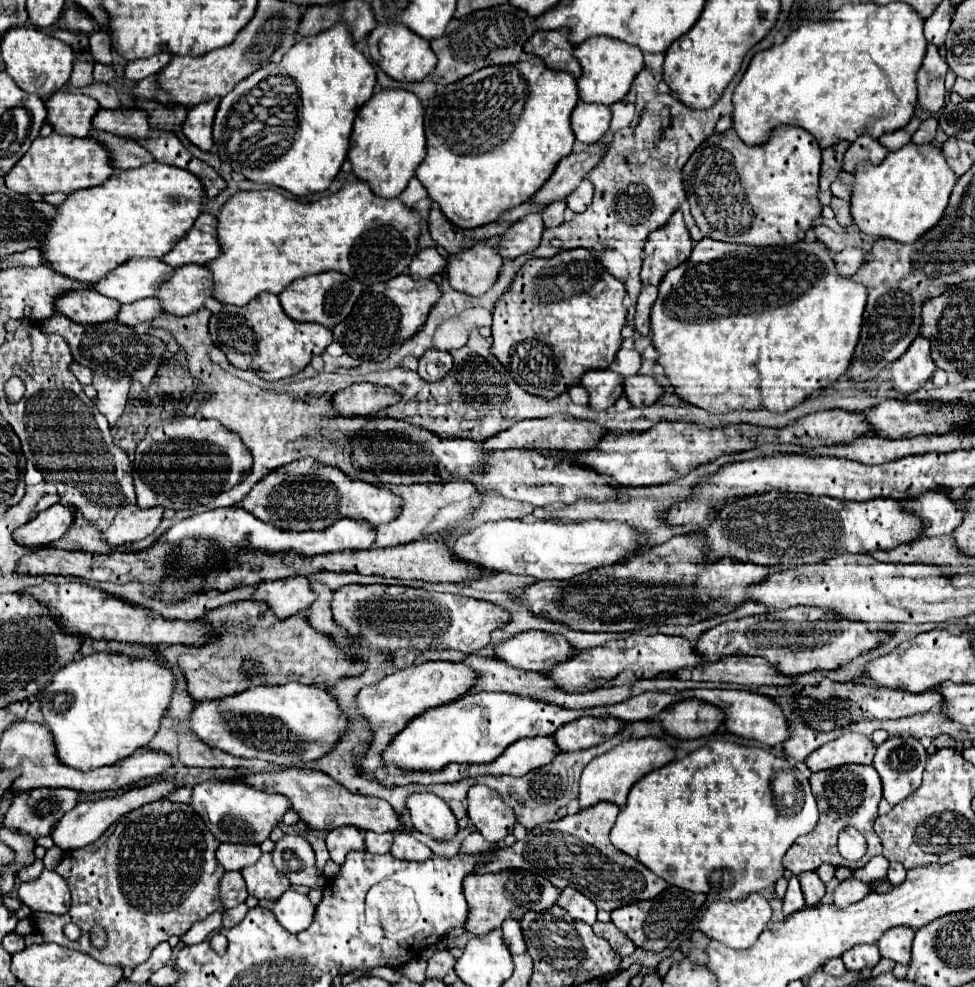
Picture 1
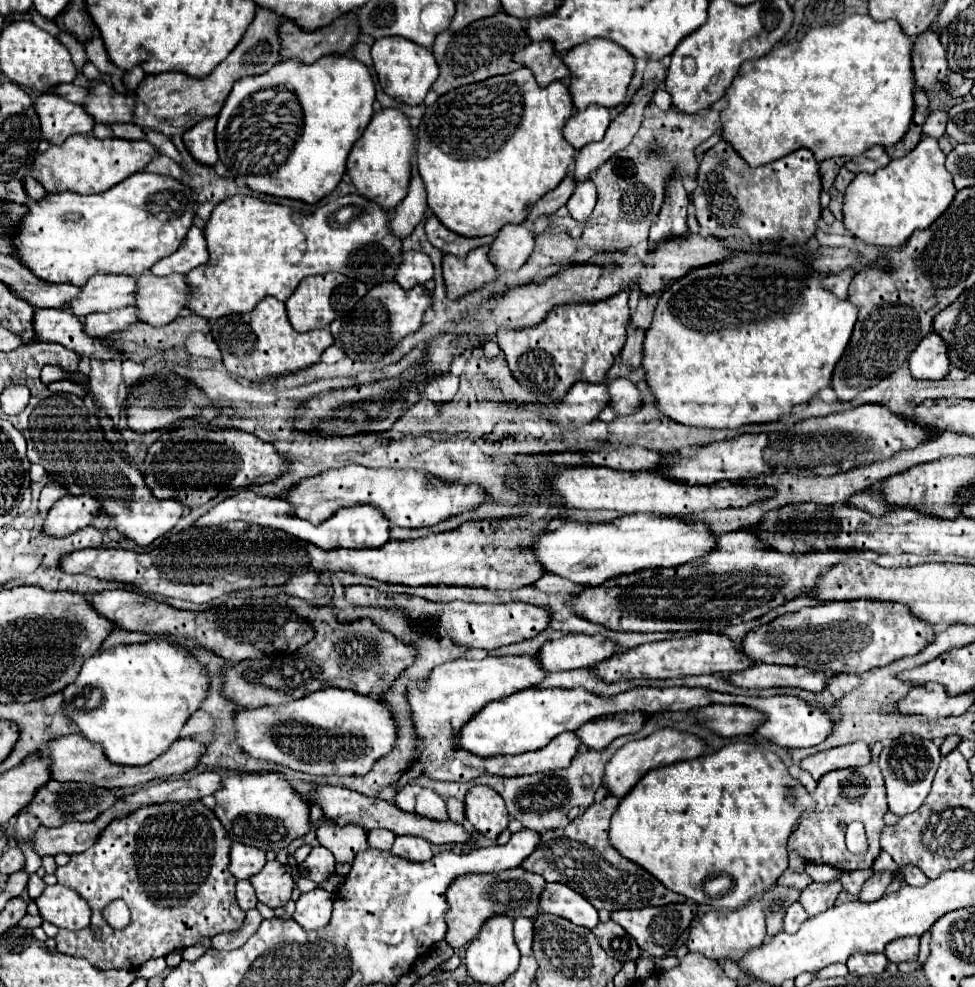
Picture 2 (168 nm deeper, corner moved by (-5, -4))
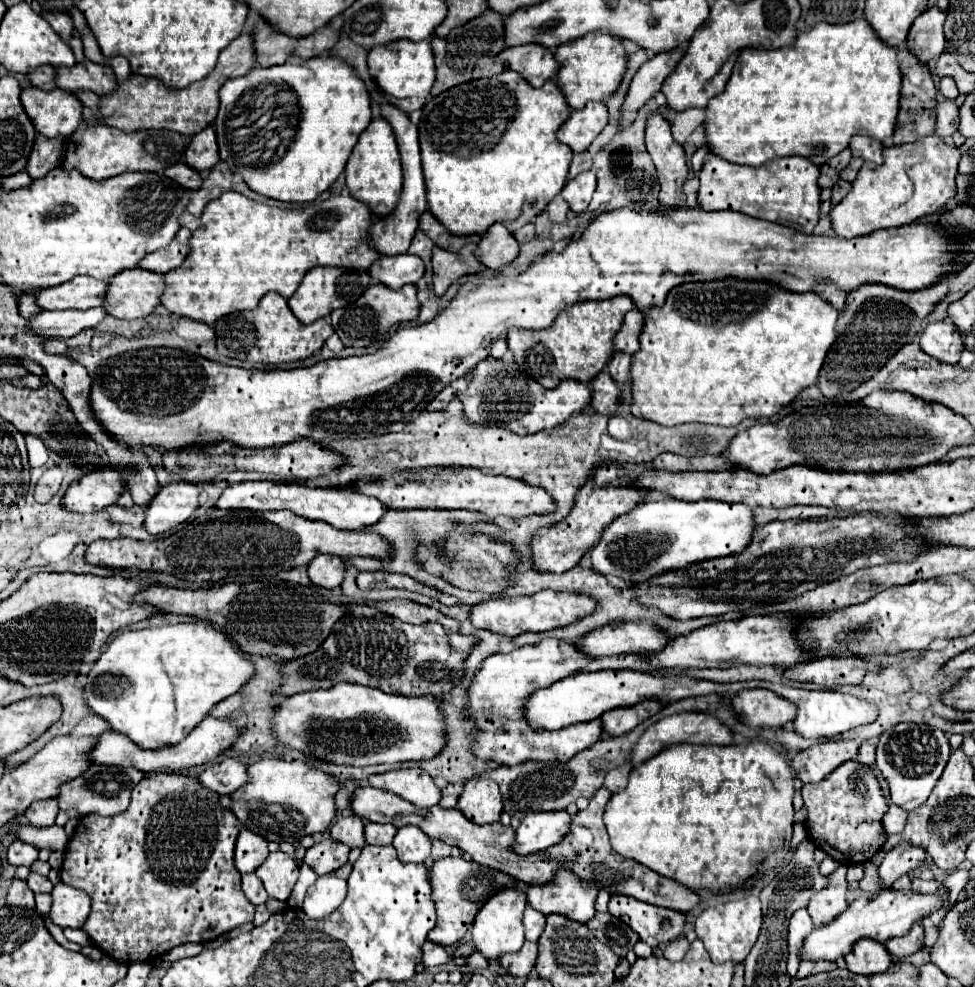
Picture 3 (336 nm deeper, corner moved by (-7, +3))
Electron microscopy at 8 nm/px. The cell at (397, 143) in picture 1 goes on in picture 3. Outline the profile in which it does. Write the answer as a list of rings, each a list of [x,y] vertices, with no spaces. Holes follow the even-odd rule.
[[[386,118],[372,120],[370,126],[360,134],[360,140],[348,158],[344,174],[346,174],[346,186],[350,194],[356,200],[366,202],[374,216],[384,218],[396,208],[400,192],[402,192],[402,164],[400,164],[394,132],[390,130],[390,124],[386,122]]]

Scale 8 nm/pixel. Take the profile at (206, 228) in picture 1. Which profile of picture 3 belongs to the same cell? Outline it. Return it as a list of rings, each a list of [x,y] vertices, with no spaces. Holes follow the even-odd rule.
[[[180,228],[180,232],[168,244],[166,250],[148,254],[146,258],[142,258],[142,262],[138,262],[138,268],[150,270],[150,272],[170,272],[170,270],[182,266],[182,262],[190,254],[190,246],[188,246],[190,236],[192,236],[192,232],[188,228]]]

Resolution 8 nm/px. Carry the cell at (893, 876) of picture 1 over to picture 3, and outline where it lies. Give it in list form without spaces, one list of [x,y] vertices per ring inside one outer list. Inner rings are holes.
[[[914,878],[912,880],[912,888],[918,892],[936,892],[940,888],[940,882],[936,880],[922,880],[922,878]]]

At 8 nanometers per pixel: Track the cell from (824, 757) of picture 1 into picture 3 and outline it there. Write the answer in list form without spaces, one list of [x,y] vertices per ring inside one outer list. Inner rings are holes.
[[[830,740],[820,742],[808,750],[798,752],[792,758],[792,768],[796,776],[808,784],[808,782],[820,782],[826,778],[832,770],[836,770],[846,760],[858,758],[860,744],[856,740]]]

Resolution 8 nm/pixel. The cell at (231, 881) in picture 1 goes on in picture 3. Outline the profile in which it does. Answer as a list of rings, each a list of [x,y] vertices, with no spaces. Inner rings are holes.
[[[246,874],[246,876],[242,876],[242,890],[244,890],[244,894],[246,894],[246,898],[252,902],[252,904],[264,904],[266,900],[268,900],[268,894],[266,894],[266,890],[264,890],[264,886],[262,886],[262,882],[258,880],[258,876],[256,874]]]

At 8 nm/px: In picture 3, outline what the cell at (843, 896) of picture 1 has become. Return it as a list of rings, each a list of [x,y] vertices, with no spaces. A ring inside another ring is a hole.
[[[902,842],[898,848],[892,848],[890,852],[886,852],[882,864],[878,866],[878,878],[882,888],[890,888],[896,878],[922,866],[924,860],[926,852],[918,846],[910,846],[908,842]]]

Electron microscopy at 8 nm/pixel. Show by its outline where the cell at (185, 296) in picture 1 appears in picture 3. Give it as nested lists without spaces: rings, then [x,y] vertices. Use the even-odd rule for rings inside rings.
[[[132,268],[122,270],[108,280],[108,296],[104,308],[116,318],[146,318],[160,304],[164,292],[164,274]]]

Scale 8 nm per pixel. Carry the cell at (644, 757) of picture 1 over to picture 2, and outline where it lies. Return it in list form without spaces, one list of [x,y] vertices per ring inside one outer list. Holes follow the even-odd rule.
[[[658,729],[652,735],[638,739],[638,741],[628,741],[622,749],[616,751],[616,755],[610,759],[610,763],[606,765],[606,773],[604,773],[604,785],[610,789],[610,793],[618,799],[622,799],[648,771],[656,769],[656,767],[664,767],[664,765],[672,765],[676,761],[686,761],[686,759],[694,759],[700,757],[706,749],[706,743],[702,739],[698,739],[694,733],[686,733],[686,731],[678,731],[678,729]]]

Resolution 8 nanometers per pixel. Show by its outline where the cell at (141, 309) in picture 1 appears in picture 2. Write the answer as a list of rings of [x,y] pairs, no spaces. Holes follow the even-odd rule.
[[[122,307],[116,311],[108,311],[108,313],[90,313],[82,319],[82,325],[84,325],[84,333],[88,337],[110,337],[110,335],[116,335],[118,331],[130,327],[136,321],[138,321],[136,309]]]

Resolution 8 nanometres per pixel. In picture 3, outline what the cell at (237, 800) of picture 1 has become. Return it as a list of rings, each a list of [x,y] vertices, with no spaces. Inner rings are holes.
[[[262,758],[248,766],[248,774],[248,782],[230,794],[230,810],[244,828],[268,842],[296,844],[304,836],[326,830],[336,816],[334,794],[338,792],[338,782],[328,774],[306,766],[302,760],[286,762],[282,758]]]

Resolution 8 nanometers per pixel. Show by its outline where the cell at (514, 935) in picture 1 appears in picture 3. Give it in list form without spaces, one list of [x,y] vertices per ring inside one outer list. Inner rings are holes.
[[[526,906],[524,910],[524,934],[526,934],[526,940],[530,942],[536,942],[544,930],[544,924],[546,924],[546,916],[540,914],[538,910],[534,910],[532,906]]]

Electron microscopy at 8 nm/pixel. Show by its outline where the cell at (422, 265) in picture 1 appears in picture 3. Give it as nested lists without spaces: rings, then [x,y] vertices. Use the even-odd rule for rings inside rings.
[[[398,254],[398,256],[382,256],[372,268],[370,274],[374,282],[386,284],[394,290],[404,284],[416,284],[424,276],[424,262],[416,254]]]

